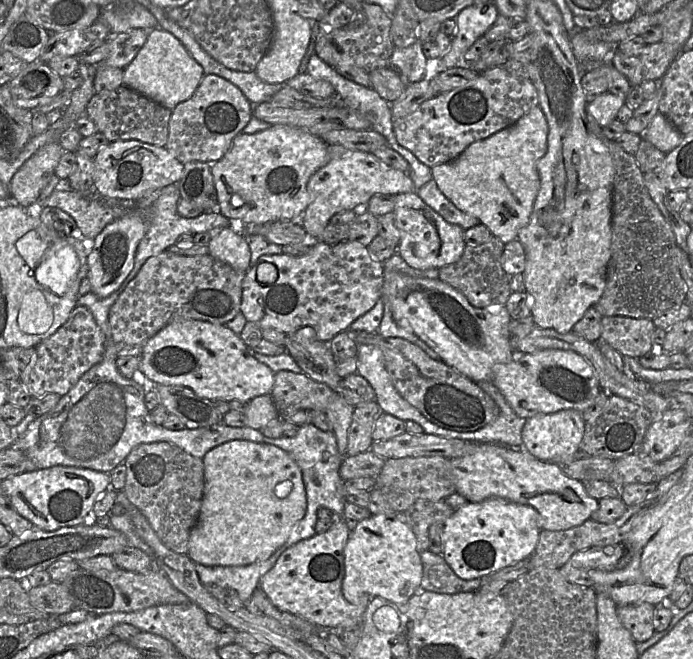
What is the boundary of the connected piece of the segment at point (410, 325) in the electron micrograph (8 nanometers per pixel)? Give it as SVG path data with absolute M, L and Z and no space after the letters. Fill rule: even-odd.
M384 272L383 292L390 301L393 317L398 325L423 340L446 364L477 383L492 381L493 366L508 363L516 356L509 330L512 318L505 305L491 304L478 308L473 306L464 294L439 278L412 277L399 272Z

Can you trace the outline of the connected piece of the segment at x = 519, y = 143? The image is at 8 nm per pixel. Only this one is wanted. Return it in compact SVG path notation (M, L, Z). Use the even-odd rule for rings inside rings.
M539 105L532 107L514 124L470 144L454 160L433 166L432 178L440 191L463 212L475 216L492 235L504 244L516 240L518 232L530 220L533 205L540 188L537 162L547 152L548 123Z

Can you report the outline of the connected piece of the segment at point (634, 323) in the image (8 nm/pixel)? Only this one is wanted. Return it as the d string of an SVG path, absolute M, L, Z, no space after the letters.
M602 316L600 340L619 351L623 356L640 358L653 349L652 335L656 326L651 319L626 316Z

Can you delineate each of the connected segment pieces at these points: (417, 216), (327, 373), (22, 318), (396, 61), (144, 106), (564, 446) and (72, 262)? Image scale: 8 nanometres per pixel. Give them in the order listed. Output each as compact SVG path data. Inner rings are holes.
M416 192L397 194L393 196L393 201L395 226L400 233L397 252L409 266L420 270L439 269L456 262L462 256L466 246L463 228L445 221Z
M305 326L293 333L286 334L285 348L303 373L317 382L328 385L335 392L335 385L342 379L336 372L335 356L328 343L318 339L312 327Z
M29 290L22 296L17 310L17 323L22 332L46 333L53 319L53 309L40 291Z
M417 40L406 48L395 47L389 61L407 83L414 83L425 77L426 58L422 50L422 43Z
M125 85L95 93L85 112L110 142L138 140L158 147L166 146L172 111Z
M565 409L554 413L537 414L526 418L522 429L523 448L534 458L557 462L568 459L579 450L580 442L584 435L586 421L582 413L575 409Z
M52 236L50 246L34 269L37 282L57 295L68 291L79 270L74 248L60 237Z

